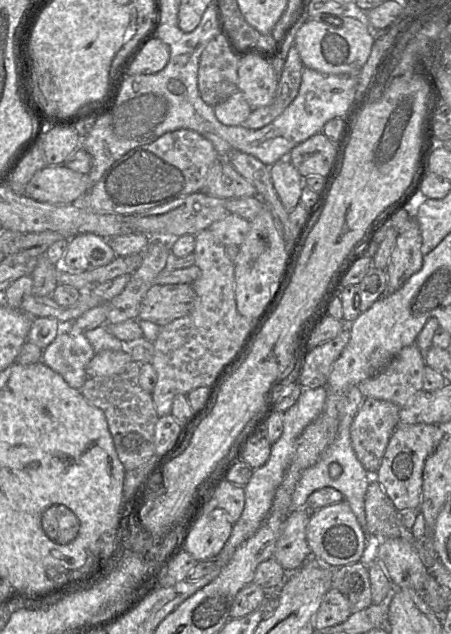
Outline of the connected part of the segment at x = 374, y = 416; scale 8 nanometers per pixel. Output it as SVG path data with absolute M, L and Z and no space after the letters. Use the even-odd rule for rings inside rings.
M367 397L363 400L350 427L354 452L371 474L381 464L390 436L398 427L399 410L396 404Z

